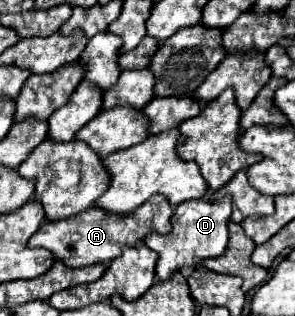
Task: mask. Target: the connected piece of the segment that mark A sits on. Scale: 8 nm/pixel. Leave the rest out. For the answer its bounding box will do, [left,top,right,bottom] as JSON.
[29,197,173,267]

